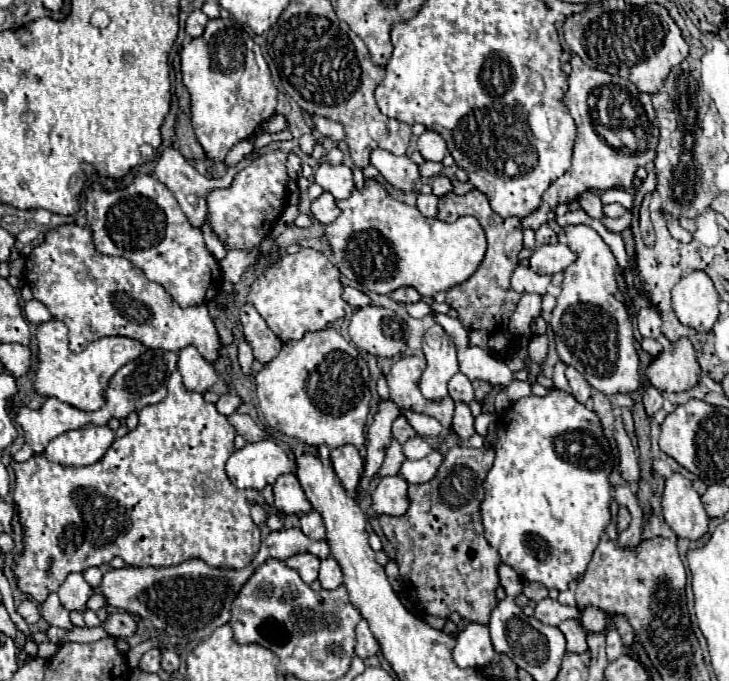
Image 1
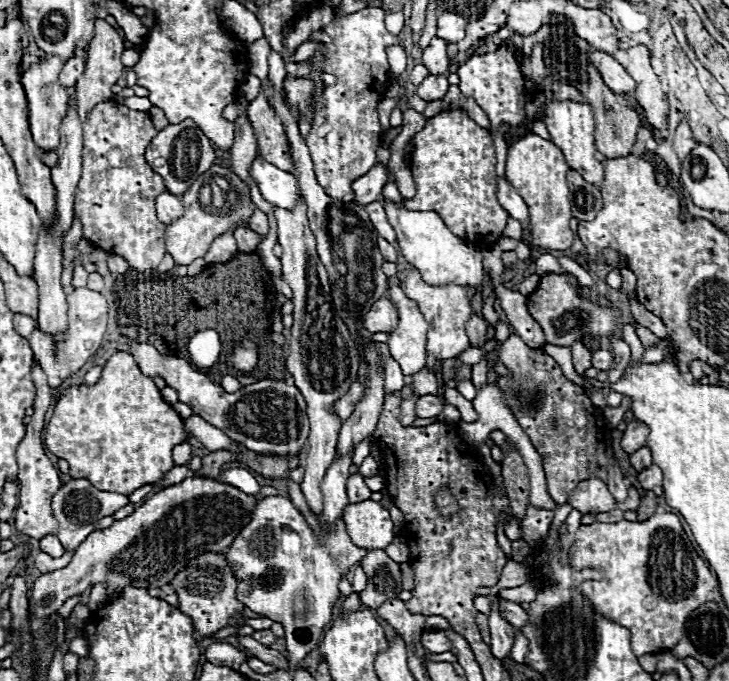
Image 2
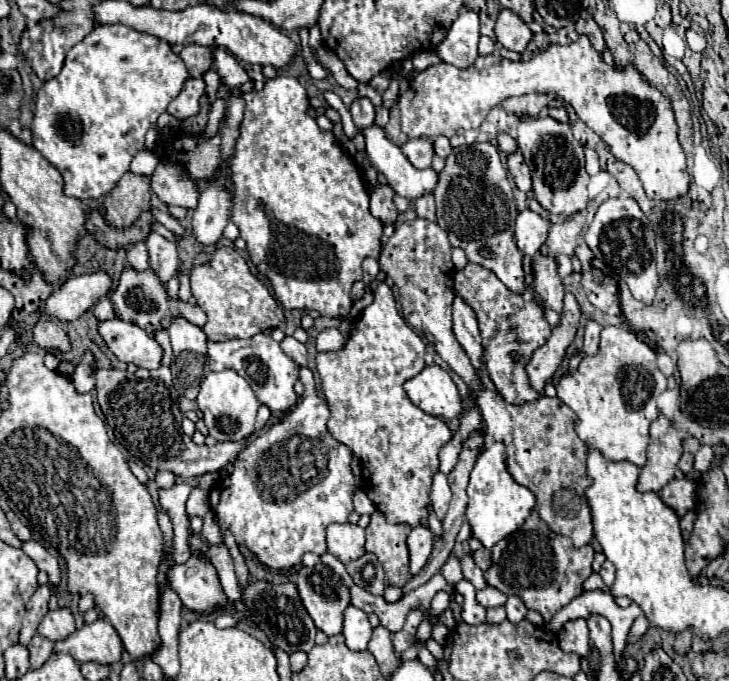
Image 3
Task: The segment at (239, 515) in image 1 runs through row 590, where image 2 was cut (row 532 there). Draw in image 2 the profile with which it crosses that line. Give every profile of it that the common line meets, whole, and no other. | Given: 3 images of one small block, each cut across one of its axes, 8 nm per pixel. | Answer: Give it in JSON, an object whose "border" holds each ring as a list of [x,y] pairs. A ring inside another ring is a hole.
{"border":[[[36,362],[32,366],[32,382],[36,386],[36,398],[34,398],[34,414],[30,416],[30,424],[26,426],[26,434],[22,438],[22,442],[18,444],[16,450],[16,460],[18,460],[18,484],[20,484],[20,506],[16,510],[16,528],[22,534],[28,534],[36,540],[44,538],[46,534],[56,534],[58,530],[58,522],[52,516],[52,508],[50,508],[50,498],[54,494],[54,490],[58,490],[58,486],[62,486],[60,478],[58,478],[58,470],[52,466],[50,458],[44,454],[42,448],[42,428],[44,428],[44,414],[50,406],[50,386],[46,382],[46,374],[40,368],[40,364]]]}

